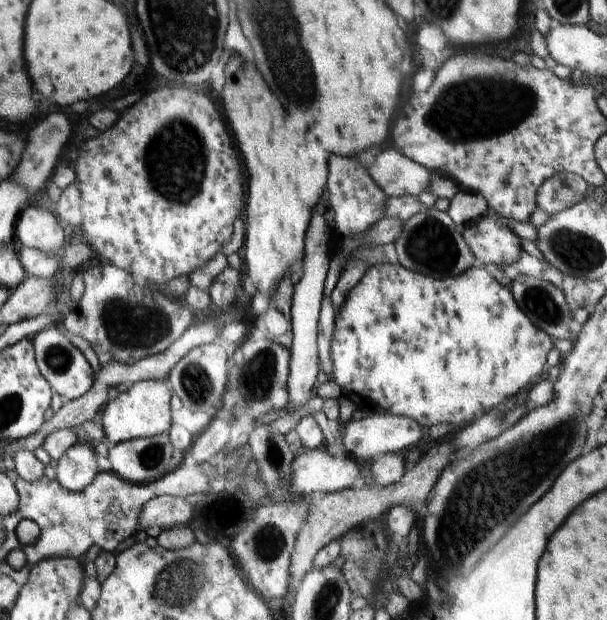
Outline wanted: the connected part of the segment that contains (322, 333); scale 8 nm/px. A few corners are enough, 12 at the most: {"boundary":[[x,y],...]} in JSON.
{"boundary":[[324,296],[317,324],[319,366],[332,379],[335,310]]}

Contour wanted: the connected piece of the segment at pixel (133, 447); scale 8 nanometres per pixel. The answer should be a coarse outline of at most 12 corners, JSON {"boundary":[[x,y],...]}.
{"boundary":[[167,433],[109,444],[110,472],[132,484],[169,473]]}

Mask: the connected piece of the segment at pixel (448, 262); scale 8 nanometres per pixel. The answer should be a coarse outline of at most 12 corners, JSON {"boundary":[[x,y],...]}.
{"boundary":[[433,203],[404,221],[398,262],[450,278],[476,263],[446,211]]}

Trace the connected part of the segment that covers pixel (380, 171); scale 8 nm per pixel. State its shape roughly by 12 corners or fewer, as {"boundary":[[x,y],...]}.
{"boundary":[[382,150],[368,166],[387,197],[428,190],[430,172],[400,150]]}

